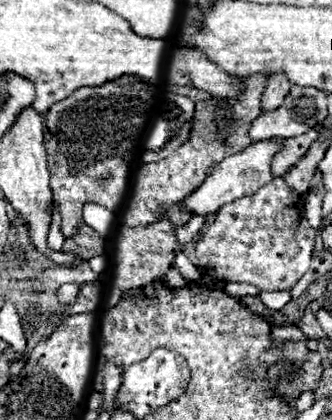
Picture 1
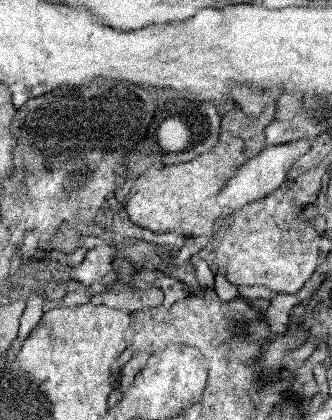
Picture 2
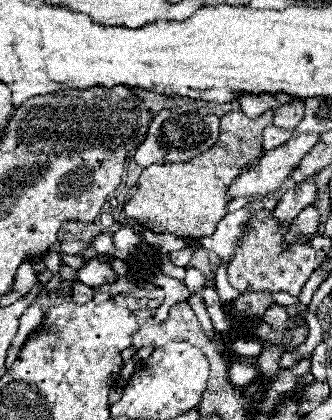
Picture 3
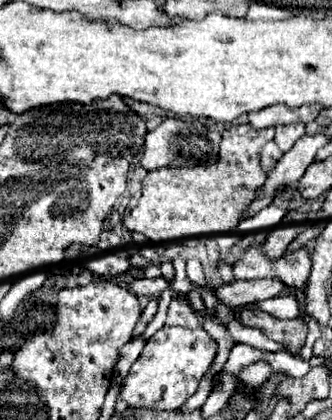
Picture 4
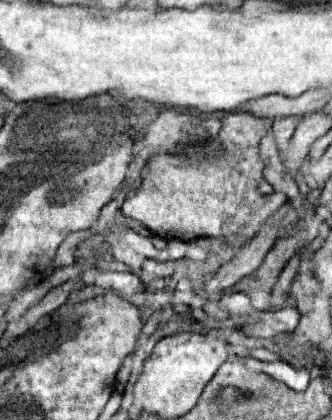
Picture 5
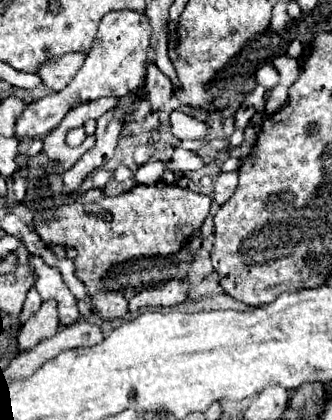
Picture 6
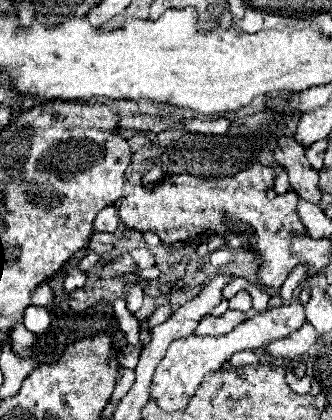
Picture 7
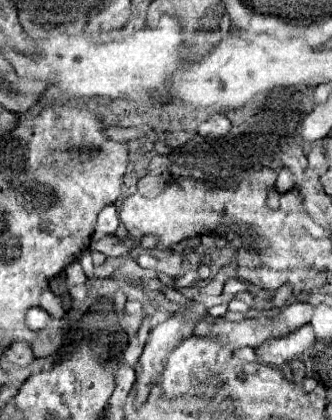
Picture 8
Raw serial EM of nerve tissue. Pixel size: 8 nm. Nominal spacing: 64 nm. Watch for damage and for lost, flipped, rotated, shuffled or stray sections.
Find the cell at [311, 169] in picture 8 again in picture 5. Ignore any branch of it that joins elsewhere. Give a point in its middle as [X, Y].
[319, 147]

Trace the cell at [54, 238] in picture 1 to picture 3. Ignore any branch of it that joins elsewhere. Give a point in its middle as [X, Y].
[26, 277]

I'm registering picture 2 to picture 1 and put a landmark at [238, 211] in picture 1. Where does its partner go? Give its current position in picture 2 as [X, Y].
[251, 213]

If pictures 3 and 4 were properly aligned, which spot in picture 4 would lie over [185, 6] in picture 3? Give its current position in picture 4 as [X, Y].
[186, 15]

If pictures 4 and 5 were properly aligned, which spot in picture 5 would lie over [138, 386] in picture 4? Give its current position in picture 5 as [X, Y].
[139, 395]

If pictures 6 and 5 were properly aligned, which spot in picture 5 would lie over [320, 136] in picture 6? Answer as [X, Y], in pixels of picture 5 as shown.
[0, 249]

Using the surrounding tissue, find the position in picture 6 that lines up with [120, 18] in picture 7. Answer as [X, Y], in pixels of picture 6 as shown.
[253, 387]

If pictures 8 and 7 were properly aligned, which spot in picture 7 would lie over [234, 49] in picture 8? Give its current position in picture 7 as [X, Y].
[234, 49]

